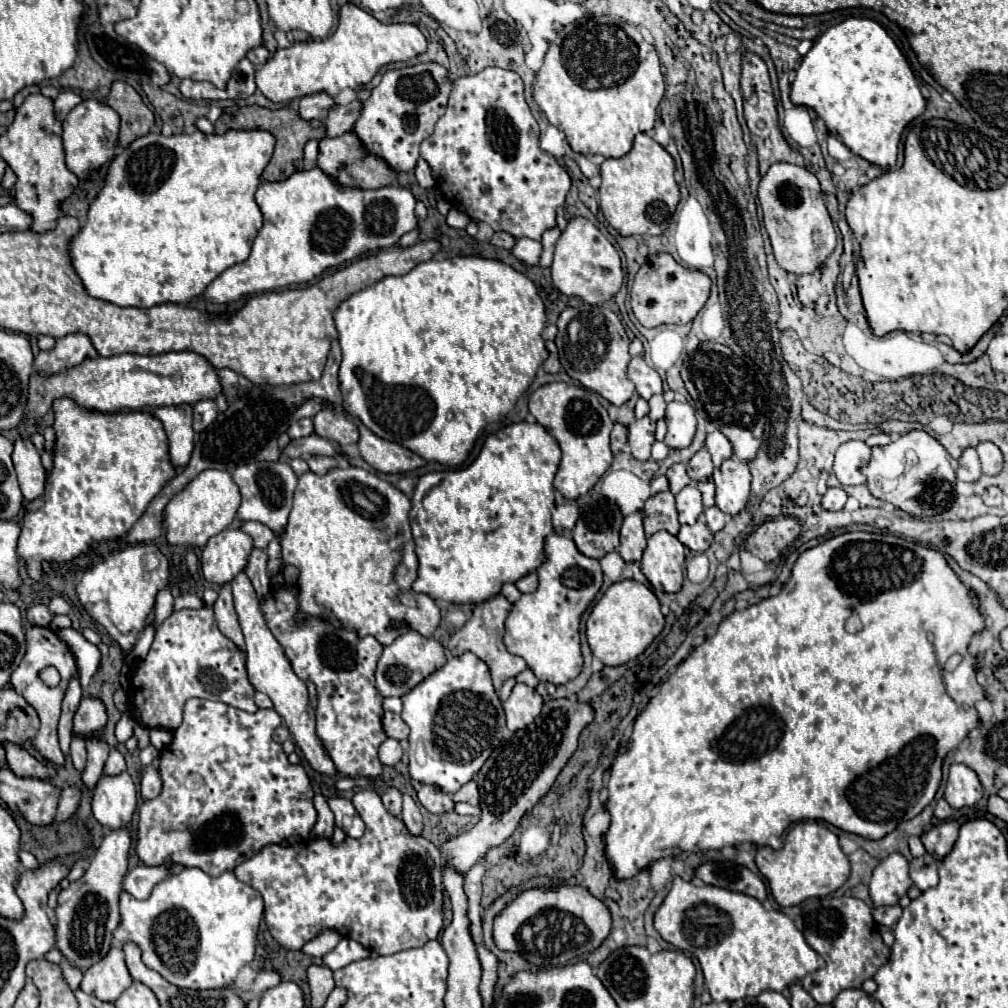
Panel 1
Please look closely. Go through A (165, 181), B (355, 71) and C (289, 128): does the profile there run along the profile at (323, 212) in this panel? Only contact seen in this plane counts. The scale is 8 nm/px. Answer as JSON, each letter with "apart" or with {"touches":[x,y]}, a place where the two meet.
{"A":{"touches":[252,241]},"B":"apart","C":{"touches":[283,178]}}

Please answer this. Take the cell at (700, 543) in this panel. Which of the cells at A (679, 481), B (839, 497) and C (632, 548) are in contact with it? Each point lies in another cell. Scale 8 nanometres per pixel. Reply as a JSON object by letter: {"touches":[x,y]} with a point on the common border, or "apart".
{"A":"apart","B":"apart","C":"apart"}

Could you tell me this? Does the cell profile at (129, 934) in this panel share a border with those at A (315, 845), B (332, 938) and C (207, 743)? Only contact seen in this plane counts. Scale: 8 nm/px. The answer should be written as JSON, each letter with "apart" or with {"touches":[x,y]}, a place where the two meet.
{"A":{"touches":[254,888]},"B":"apart","C":{"touches":[206,872]}}

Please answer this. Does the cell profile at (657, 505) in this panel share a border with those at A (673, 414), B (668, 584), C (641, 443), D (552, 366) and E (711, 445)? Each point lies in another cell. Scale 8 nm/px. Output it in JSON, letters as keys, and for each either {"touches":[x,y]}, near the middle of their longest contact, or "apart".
{"A":"apart","B":{"touches":[662,530]},"C":"apart","D":"apart","E":"apart"}

